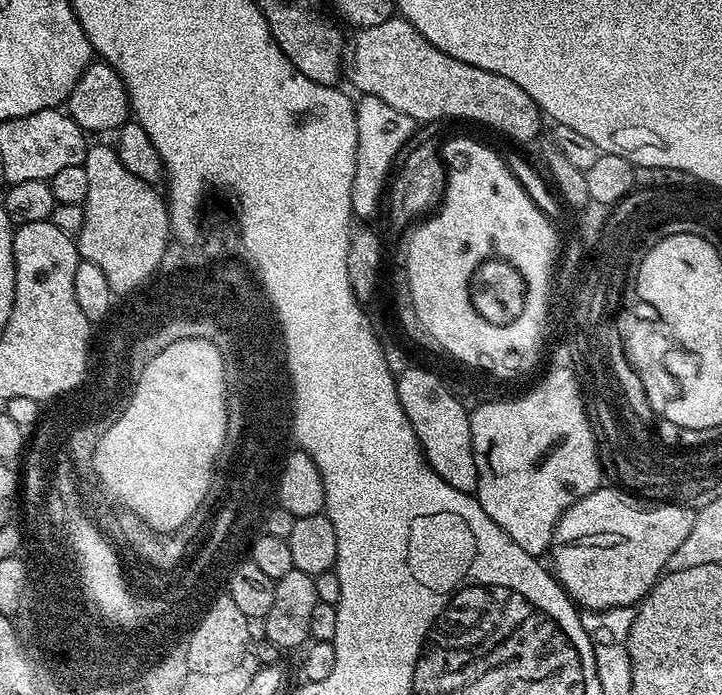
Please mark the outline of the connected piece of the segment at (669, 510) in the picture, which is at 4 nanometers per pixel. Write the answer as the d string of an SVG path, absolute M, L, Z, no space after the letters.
M612 486L586 494L565 510L552 536L554 575L573 601L588 610L626 608L643 600L667 569L670 554L682 546L694 526L696 512L680 503L635 508L619 494Z

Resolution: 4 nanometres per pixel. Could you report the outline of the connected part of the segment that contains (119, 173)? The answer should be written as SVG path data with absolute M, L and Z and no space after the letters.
M93 143L89 147L88 152L84 156L84 169L86 170L86 182L90 182L90 190L86 193L86 202L84 203L84 221L82 222L82 230L80 235L75 237L77 248L80 249L81 260L89 260L94 262L94 266L99 266L102 270L102 274L106 274L106 282L110 282L113 293L116 294L130 294L135 288L143 288L148 279L152 278L148 275L151 272L153 276L156 276L160 265L165 260L165 252L167 252L170 239L170 221L168 219L168 206L163 195L160 196L156 193L157 189L151 184L142 182L142 178L134 178L134 174L130 174L130 170L126 170L126 166L122 166L122 162L118 158L115 147L109 146L108 148L104 144Z

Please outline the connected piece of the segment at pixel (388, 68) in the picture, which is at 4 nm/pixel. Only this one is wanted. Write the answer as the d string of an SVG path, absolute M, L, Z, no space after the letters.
M393 15L391 20L361 28L355 35L356 41L350 44L350 64L352 60L352 84L357 93L382 98L382 102L394 106L394 110L402 110L402 114L410 114L417 122L449 116L452 120L485 124L512 140L532 140L539 134L540 107L522 86L514 86L502 74L450 58L450 54L422 38L403 16Z

